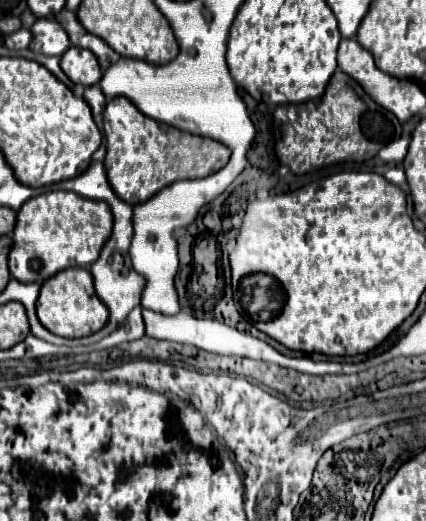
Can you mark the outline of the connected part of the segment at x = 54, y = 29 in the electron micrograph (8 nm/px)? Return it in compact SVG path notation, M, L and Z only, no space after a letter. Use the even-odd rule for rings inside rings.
M38 19L30 31L32 31L30 49L34 53L62 55L70 47L66 31L62 31L62 27L58 27L58 21L54 19Z

